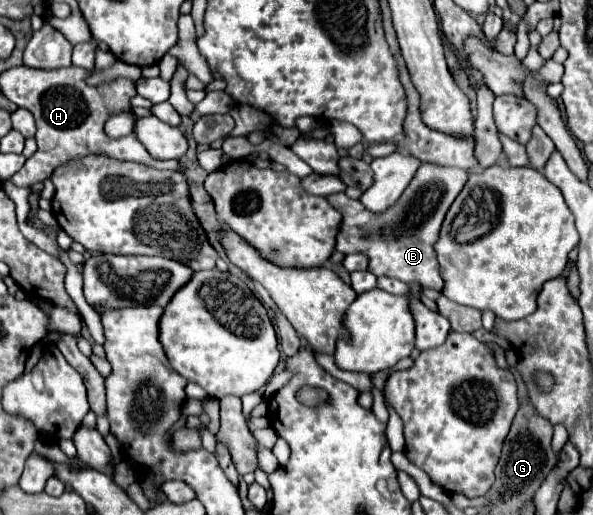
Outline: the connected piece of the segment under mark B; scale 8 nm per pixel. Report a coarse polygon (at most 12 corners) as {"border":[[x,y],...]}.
{"border":[[424,163],[380,215],[346,193],[336,251],[442,291],[434,243],[466,181]]}

